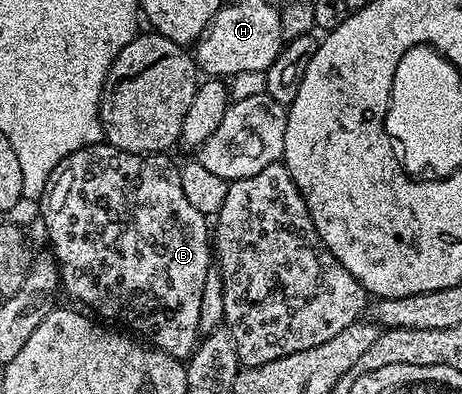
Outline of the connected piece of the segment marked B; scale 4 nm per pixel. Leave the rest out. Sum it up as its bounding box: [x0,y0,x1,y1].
[42,141,213,361]

